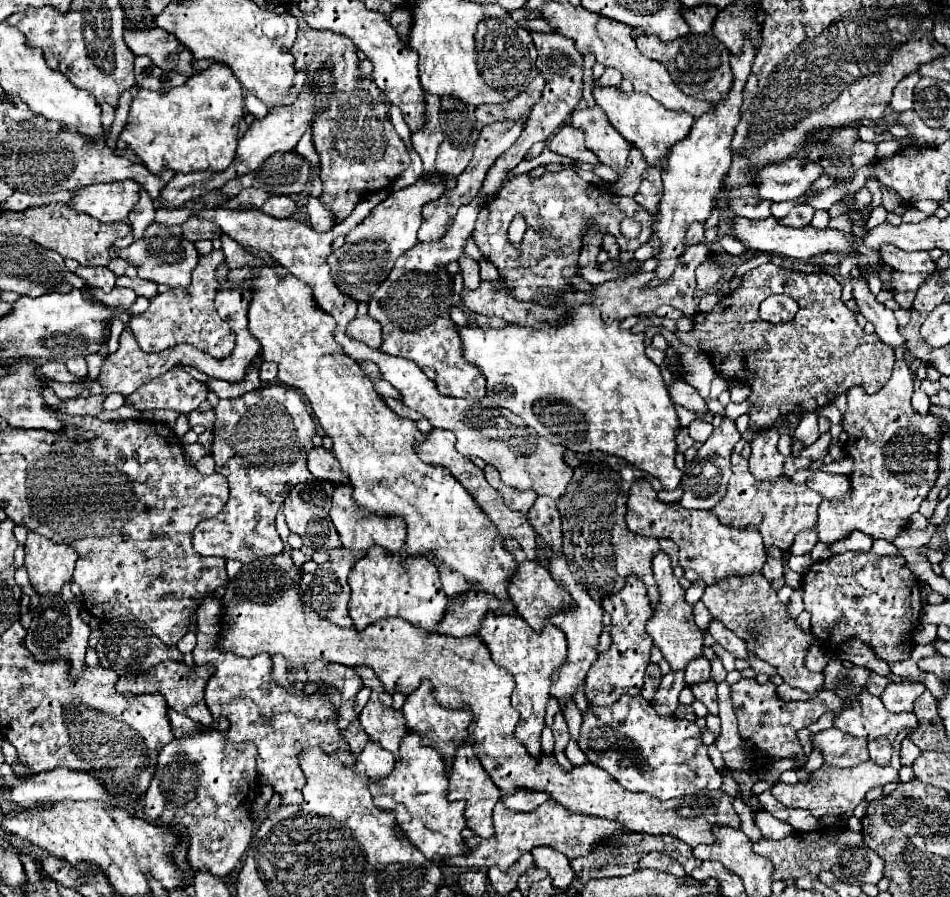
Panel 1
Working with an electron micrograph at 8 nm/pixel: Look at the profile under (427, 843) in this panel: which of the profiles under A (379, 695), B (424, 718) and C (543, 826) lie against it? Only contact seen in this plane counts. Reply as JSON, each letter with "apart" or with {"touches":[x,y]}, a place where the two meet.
{"A":{"touches":[399,745]},"B":{"touches":[429,745]},"C":{"touches":[464,844]}}

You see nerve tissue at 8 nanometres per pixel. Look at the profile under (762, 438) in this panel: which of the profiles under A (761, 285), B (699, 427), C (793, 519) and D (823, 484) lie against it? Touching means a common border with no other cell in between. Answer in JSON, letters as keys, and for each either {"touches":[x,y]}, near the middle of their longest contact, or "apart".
{"A":{"touches":[762,429]},"B":"apart","C":{"touches":[759,478]},"D":"apart"}

